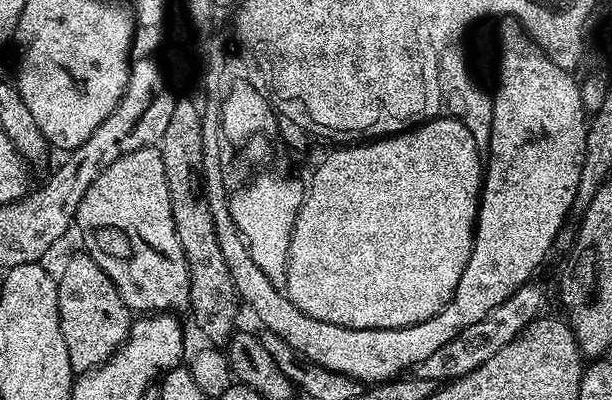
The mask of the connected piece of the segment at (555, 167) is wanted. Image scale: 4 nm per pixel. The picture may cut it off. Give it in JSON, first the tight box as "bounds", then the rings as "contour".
{"bounds":[202,17,588,384],"contour":[[[501,17],[498,21],[498,53],[496,61],[498,61],[498,87],[493,87],[492,97],[494,99],[494,111],[492,112],[492,140],[490,141],[490,157],[484,162],[484,185],[480,191],[480,201],[478,203],[478,220],[474,232],[474,247],[470,253],[468,264],[464,268],[464,276],[460,276],[460,284],[456,284],[456,292],[452,296],[452,300],[442,311],[436,316],[432,316],[428,320],[424,320],[420,324],[412,324],[408,328],[392,328],[391,330],[361,330],[360,328],[344,328],[336,324],[328,324],[324,320],[316,320],[312,316],[308,316],[304,312],[300,312],[300,308],[296,308],[296,304],[292,304],[292,300],[284,296],[283,291],[279,287],[272,284],[272,280],[268,280],[268,276],[264,276],[264,272],[260,272],[260,268],[256,268],[256,260],[252,260],[252,256],[248,256],[248,248],[244,244],[244,240],[240,236],[240,232],[236,228],[236,224],[232,224],[232,212],[230,211],[230,196],[228,193],[228,185],[226,186],[226,178],[222,175],[222,125],[220,124],[220,112],[218,111],[217,101],[210,100],[207,106],[202,110],[202,131],[204,132],[204,184],[206,185],[206,199],[208,200],[208,208],[212,208],[212,220],[216,224],[216,240],[220,240],[220,252],[224,252],[224,264],[228,264],[228,272],[232,276],[232,284],[236,288],[239,299],[243,303],[250,305],[250,310],[263,323],[265,329],[276,332],[276,336],[287,339],[290,345],[295,346],[296,352],[300,352],[300,356],[304,356],[308,360],[312,360],[316,364],[320,364],[324,368],[328,368],[332,372],[340,372],[344,376],[352,376],[356,381],[363,384],[377,384],[379,382],[389,382],[399,376],[405,375],[407,372],[413,371],[421,366],[424,360],[428,360],[428,356],[432,356],[432,352],[437,352],[440,348],[444,348],[444,344],[448,344],[459,332],[464,328],[468,328],[472,324],[476,324],[480,320],[486,318],[488,312],[492,312],[492,308],[496,308],[500,304],[504,304],[504,300],[508,300],[508,296],[512,296],[518,289],[527,285],[531,281],[530,278],[538,270],[538,265],[546,258],[546,253],[554,246],[554,241],[558,238],[558,233],[562,230],[562,225],[566,222],[566,217],[572,214],[574,197],[578,191],[580,184],[580,168],[584,168],[584,140],[586,139],[586,124],[588,115],[581,106],[581,88],[579,79],[575,77],[569,70],[562,70],[556,64],[552,64],[552,60],[547,54],[543,54],[538,46],[530,39],[529,34],[523,30],[521,24],[515,18]]]}

